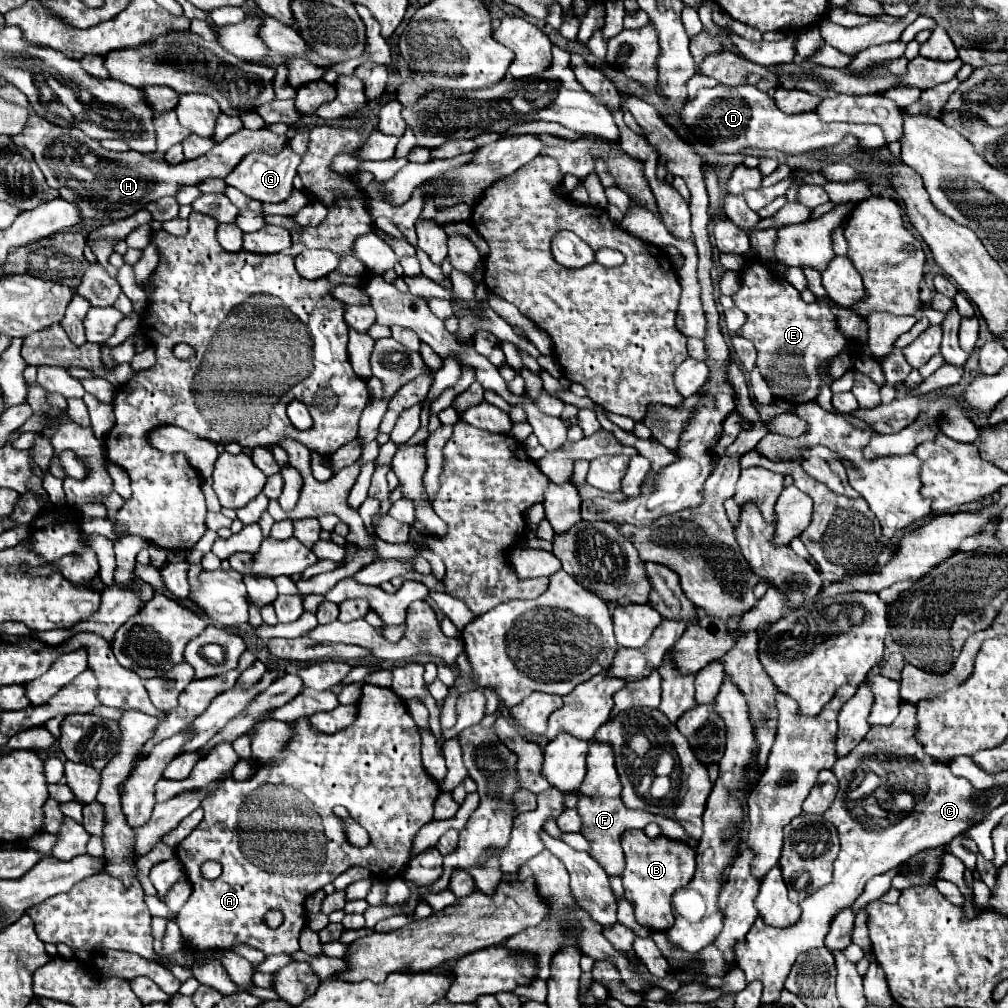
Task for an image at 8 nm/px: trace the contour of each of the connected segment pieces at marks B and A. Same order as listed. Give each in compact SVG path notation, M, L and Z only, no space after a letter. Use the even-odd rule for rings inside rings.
M626 831L622 835L622 847L624 847L624 855L626 855L626 869L622 873L622 881L624 881L624 897L630 901L630 905L634 907L634 915L636 921L650 929L650 931L666 931L670 929L670 925L674 923L674 913L672 913L672 895L676 889L688 885L694 877L696 871L696 851L690 849L688 845L678 845L676 841L666 841L666 837L658 837L658 839L650 839L646 837L644 831Z
M364 685L362 697L360 697L360 701L358 701L358 717L354 719L354 723L352 723L350 727L346 727L344 731L332 733L332 735L324 735L324 733L316 731L316 729L310 725L310 719L296 719L296 721L294 721L294 735L292 735L292 739L288 741L288 745L284 747L284 751L282 751L280 755L272 757L270 761L266 761L264 765L258 765L258 769L260 769L260 771L254 773L252 777L248 777L246 781L234 781L234 779L230 777L230 779L222 781L218 789L210 791L210 793L204 797L204 803L202 803L202 809L204 809L206 817L204 817L204 819L200 821L200 825L176 847L176 857L180 859L180 863L182 863L182 867L184 867L184 873L186 873L188 881L192 883L192 895L190 895L190 899L186 901L186 905L180 909L180 917L176 915L176 923L178 923L178 927L180 927L180 933L182 933L184 941L186 941L186 943L190 945L190 949L196 951L196 953L204 953L204 951L208 951L208 949L226 951L226 949L234 949L236 945L250 945L250 947L254 947L254 949L260 949L260 951L266 953L266 955L296 953L296 951L298 951L298 935L300 935L302 927L306 925L306 917L304 917L304 911L306 911L306 909L304 909L304 901L306 901L306 897L312 895L312 893L316 893L318 889L322 889L326 883L332 883L340 873L344 873L344 871L350 869L350 867L366 867L366 869L370 869L370 871L374 873L374 877L376 877L378 881L388 881L390 877L392 877L392 879L398 877L398 875L402 873L402 869L406 867L406 863L410 861L410 849L412 849L412 839L414 839L416 831L418 831L422 825L426 825L428 821L432 821L434 801L436 801L436 797L440 795L440 785L428 777L428 773L426 773L426 769L424 769L424 765L422 765L422 759L420 759L420 733L418 733L418 727L416 727L414 719L410 717L408 709L406 709L406 703L404 703L392 689L374 687L374 685ZM266 783L272 783L272 785L286 785L286 787L292 787L292 789L296 789L296 791L300 791L300 793L304 793L306 799L312 801L314 809L318 809L318 817L320 817L320 821L322 821L320 833L316 833L316 835L314 835L314 833L306 833L306 835L304 835L304 833L300 833L300 829L298 829L298 831L290 831L290 827L284 829L282 825L278 827L278 831L274 831L272 827L248 827L248 809L244 809L244 801L246 801L246 797L248 797L252 791L256 791L258 787L262 787L262 785L266 785ZM336 805L344 805L344 807L348 809L350 817L352 817L354 821L358 821L358 823L368 831L370 843L368 843L364 849L350 845L346 833L342 831L342 821L340 821L340 819L334 815L334 811L332 811ZM208 859L214 859L214 861L220 861L220 863L222 863L222 875L220 875L218 879L214 879L214 881L206 881L206 879L200 877L200 865L202 865L204 861L208 861ZM268 909L278 909L278 911L282 911L284 923L282 923L278 929L270 929L270 927L262 921L262 917L266 915Z

